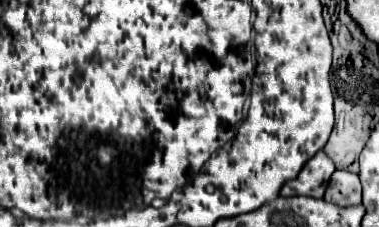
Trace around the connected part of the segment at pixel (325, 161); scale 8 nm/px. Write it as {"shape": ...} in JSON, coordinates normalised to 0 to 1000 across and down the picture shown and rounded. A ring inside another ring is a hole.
{"shape":[[[842,665],[831,692],[815,700],[815,718],[805,718],[784,789],[768,789],[763,806],[752,806],[752,824],[741,833],[741,859],[747,868],[810,859],[810,868],[847,877],[879,753],[884,753],[879,709],[858,683],[858,665]]]}

